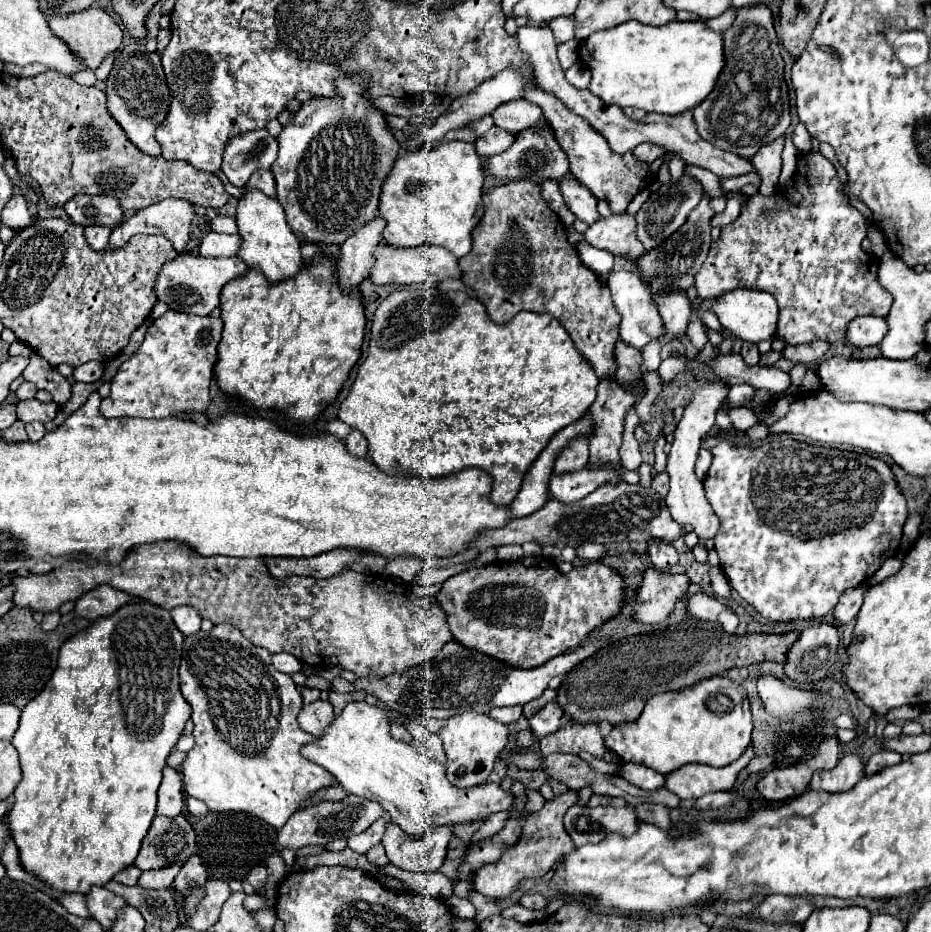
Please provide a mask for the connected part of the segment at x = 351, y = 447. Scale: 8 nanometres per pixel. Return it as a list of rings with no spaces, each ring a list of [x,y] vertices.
[[[352,430],[352,434],[350,434],[348,440],[346,440],[346,448],[348,448],[348,452],[350,452],[352,456],[356,456],[356,458],[366,458],[366,440],[364,440],[364,436],[362,436],[360,432]]]

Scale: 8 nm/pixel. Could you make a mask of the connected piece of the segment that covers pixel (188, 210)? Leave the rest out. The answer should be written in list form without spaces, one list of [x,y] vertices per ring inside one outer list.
[[[166,198],[136,212],[116,230],[112,230],[108,248],[122,246],[134,234],[160,234],[166,236],[178,252],[184,252],[186,244],[190,242],[188,228],[194,218],[196,212],[192,204],[178,198]]]

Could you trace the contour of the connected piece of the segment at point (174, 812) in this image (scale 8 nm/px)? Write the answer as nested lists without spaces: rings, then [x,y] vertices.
[[[164,768],[164,778],[158,790],[158,814],[162,816],[178,816],[184,808],[184,786],[182,776],[174,768]]]

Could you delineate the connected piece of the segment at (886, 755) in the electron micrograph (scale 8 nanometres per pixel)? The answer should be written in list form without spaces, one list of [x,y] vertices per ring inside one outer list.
[[[880,750],[880,752],[876,752],[876,754],[868,760],[864,774],[866,774],[866,776],[872,776],[872,774],[876,774],[876,772],[880,772],[880,770],[884,770],[884,768],[896,766],[896,764],[900,764],[900,762],[902,762],[902,756],[900,756],[900,754],[890,752],[890,750]]]

